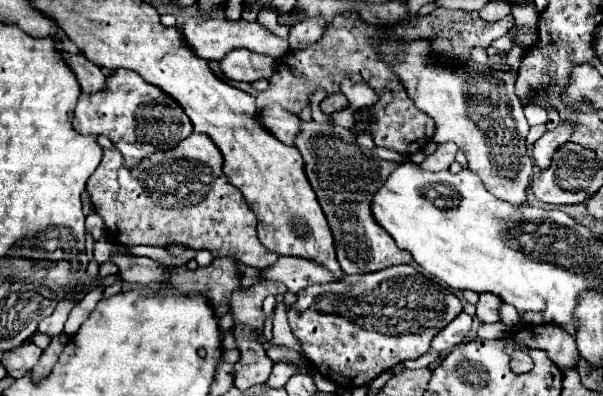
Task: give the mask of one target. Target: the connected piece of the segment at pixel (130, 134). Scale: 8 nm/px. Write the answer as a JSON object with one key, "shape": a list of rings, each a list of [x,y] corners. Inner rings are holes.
{"shape":[[[118,69],[108,79],[102,91],[94,95],[82,93],[78,105],[74,109],[72,127],[82,135],[104,135],[108,137],[114,147],[122,153],[124,165],[134,167],[146,155],[154,151],[166,151],[178,145],[192,133],[192,123],[174,103],[174,99],[166,97],[158,87],[146,85],[142,77],[134,71]]]}

